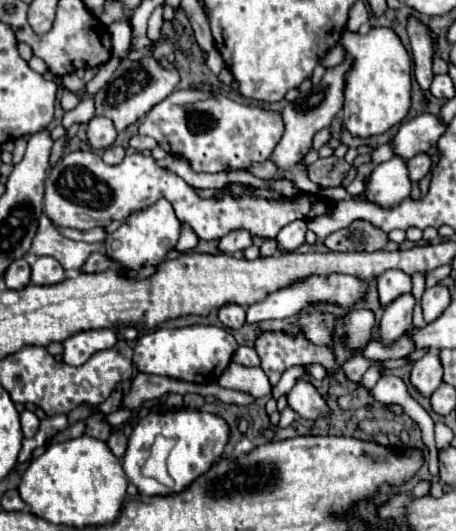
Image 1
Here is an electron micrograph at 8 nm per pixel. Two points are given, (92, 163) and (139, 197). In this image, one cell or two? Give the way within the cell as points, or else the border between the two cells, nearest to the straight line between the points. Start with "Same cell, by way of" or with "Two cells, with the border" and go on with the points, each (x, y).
Same cell, by way of (116, 174)

